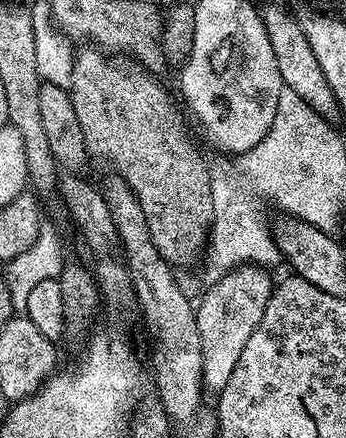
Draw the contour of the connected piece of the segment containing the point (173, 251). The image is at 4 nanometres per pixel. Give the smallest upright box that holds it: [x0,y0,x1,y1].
[68,48,214,268]

